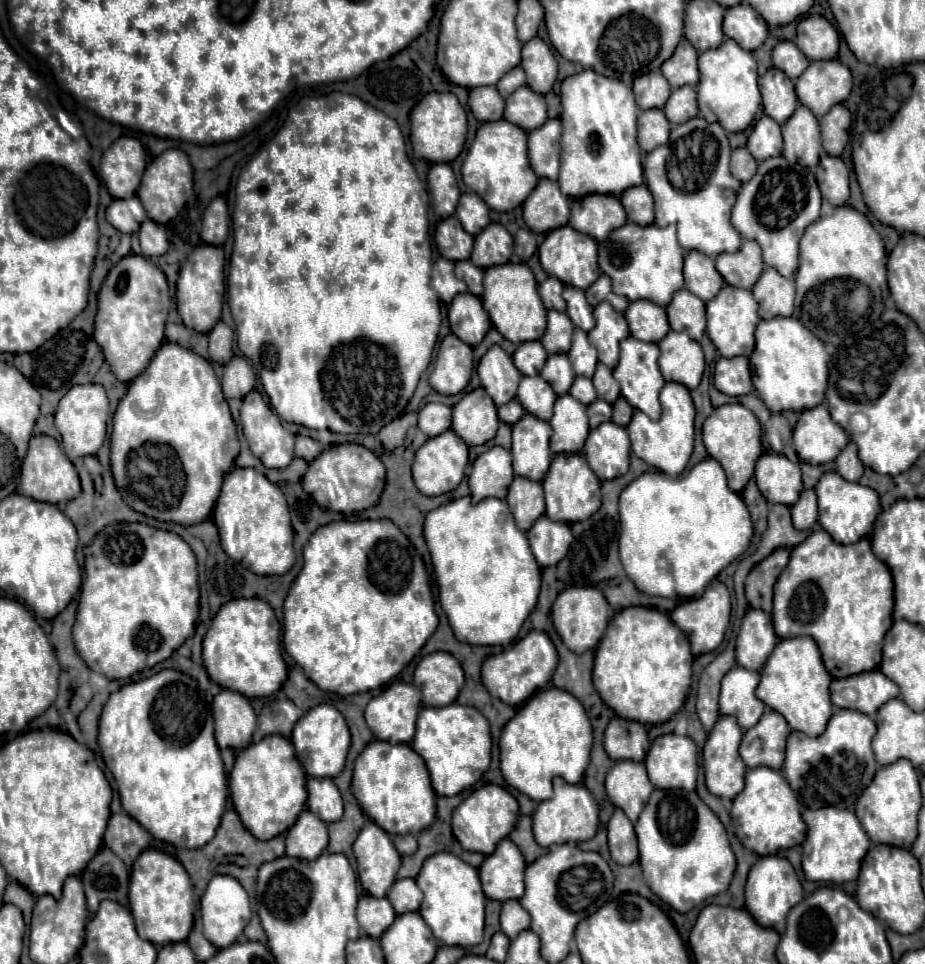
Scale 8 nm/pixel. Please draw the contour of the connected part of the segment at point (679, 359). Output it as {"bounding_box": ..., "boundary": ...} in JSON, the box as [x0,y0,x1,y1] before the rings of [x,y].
{"bounding_box":[660,330,704,390],"boundary":[[[670,330],[660,342],[660,372],[666,382],[680,382],[690,390],[698,386],[704,372],[704,354],[686,332]]]}

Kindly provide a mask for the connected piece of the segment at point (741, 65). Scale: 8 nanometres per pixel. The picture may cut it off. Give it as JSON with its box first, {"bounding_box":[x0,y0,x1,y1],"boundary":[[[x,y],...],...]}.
{"bounding_box":[698,38,760,132],"boundary":[[[726,38],[718,48],[710,48],[698,56],[700,82],[698,90],[698,108],[700,116],[708,120],[708,108],[726,132],[740,132],[748,128],[760,108],[760,90],[758,90],[758,72],[754,54],[742,50],[734,40]]]}

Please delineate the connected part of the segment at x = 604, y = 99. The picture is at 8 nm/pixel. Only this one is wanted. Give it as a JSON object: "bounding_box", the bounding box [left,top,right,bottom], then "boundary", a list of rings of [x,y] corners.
{"bounding_box":[560,70,642,198],"boundary":[[[582,70],[562,82],[562,154],[560,178],[562,194],[582,198],[586,194],[614,194],[638,186],[642,176],[642,152],[636,142],[636,116],[632,88],[620,80],[610,80],[594,70]]]}

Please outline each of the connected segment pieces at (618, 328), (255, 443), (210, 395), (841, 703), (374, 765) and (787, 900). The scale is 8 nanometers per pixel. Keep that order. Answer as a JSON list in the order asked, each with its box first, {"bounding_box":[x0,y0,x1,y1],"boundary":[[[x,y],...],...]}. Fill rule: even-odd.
[{"bounding_box":[588,302,628,368],"boundary":[[[606,302],[594,306],[594,318],[596,326],[588,332],[588,338],[598,348],[598,360],[608,368],[614,368],[620,352],[618,344],[628,336],[626,318]]]},{"bounding_box":[240,390,294,468],"boundary":[[[254,390],[250,396],[244,396],[244,404],[240,408],[240,424],[246,436],[246,442],[256,458],[262,460],[266,468],[286,468],[294,458],[294,434],[284,428],[278,416],[270,410],[270,406],[262,400],[262,396]]]},{"bounding_box":[110,342,240,524],"boundary":[[[164,342],[162,348],[154,354],[148,368],[130,382],[126,396],[120,400],[114,418],[112,418],[112,436],[110,436],[110,464],[116,480],[116,488],[130,508],[146,516],[154,516],[164,522],[178,524],[196,524],[210,518],[214,502],[218,498],[224,474],[234,466],[234,458],[240,452],[236,424],[232,420],[228,402],[222,394],[220,382],[214,374],[214,368],[208,360],[194,354],[188,348],[182,348],[176,342]],[[138,452],[142,458],[152,460],[150,470],[132,470],[130,454]],[[176,470],[184,472],[184,482],[176,482]]]},{"bounding_box":[830,670,898,716],"boundary":[[[870,670],[860,672],[858,676],[832,680],[830,698],[836,708],[850,708],[876,716],[884,702],[898,698],[898,686],[890,678],[882,676],[880,670]]]},{"bounding_box":[352,740,436,836],"boundary":[[[372,740],[354,762],[352,792],[366,816],[370,816],[390,836],[428,828],[436,814],[434,790],[426,766],[410,744]]]},{"bounding_box":[744,856,804,934],"boundary":[[[764,856],[748,872],[744,896],[746,896],[746,910],[758,920],[758,924],[774,928],[778,934],[782,934],[786,930],[786,914],[794,904],[798,904],[804,898],[804,890],[792,864],[786,858]]]}]

